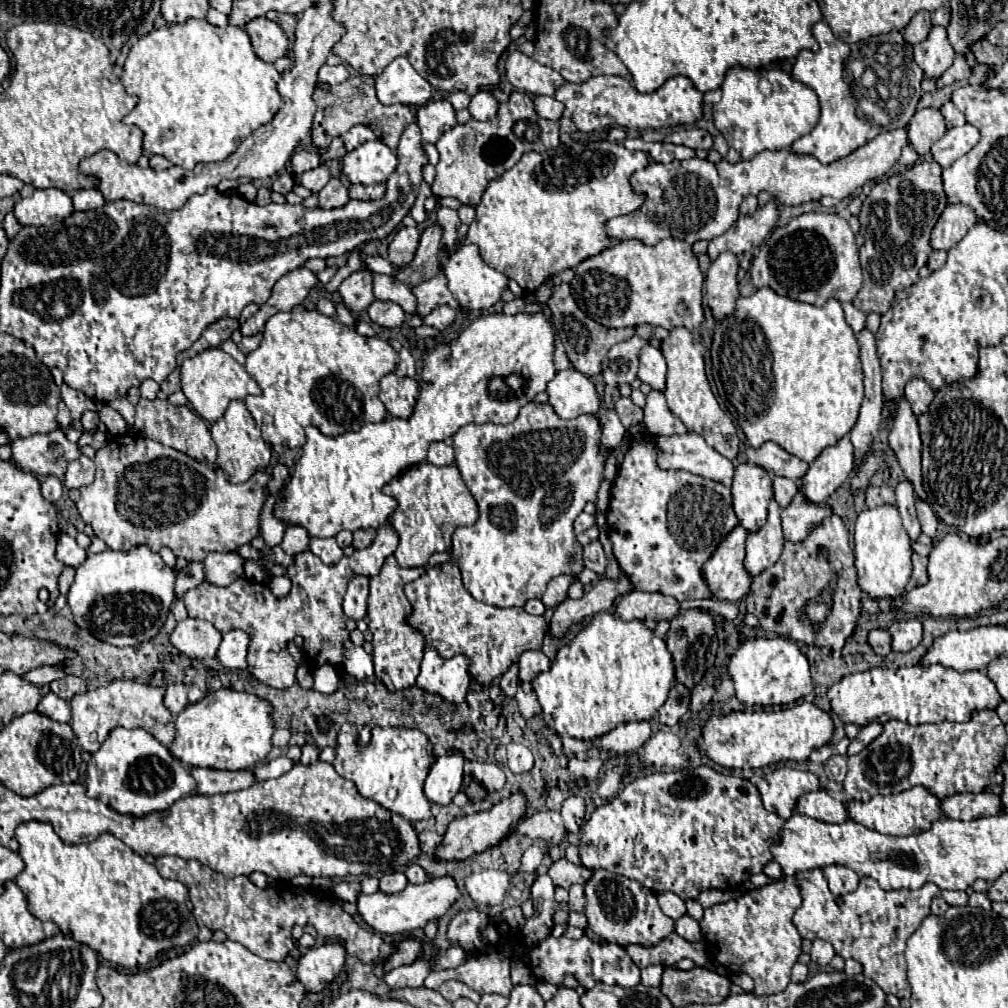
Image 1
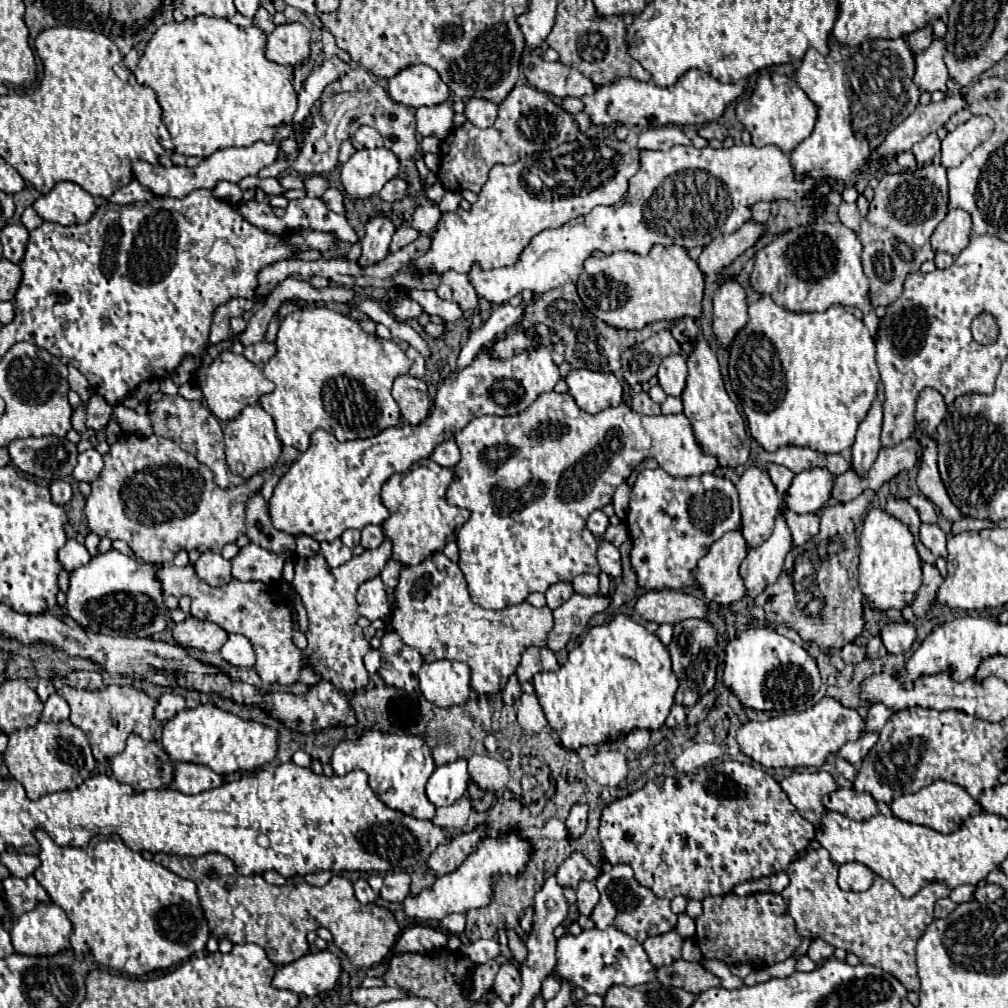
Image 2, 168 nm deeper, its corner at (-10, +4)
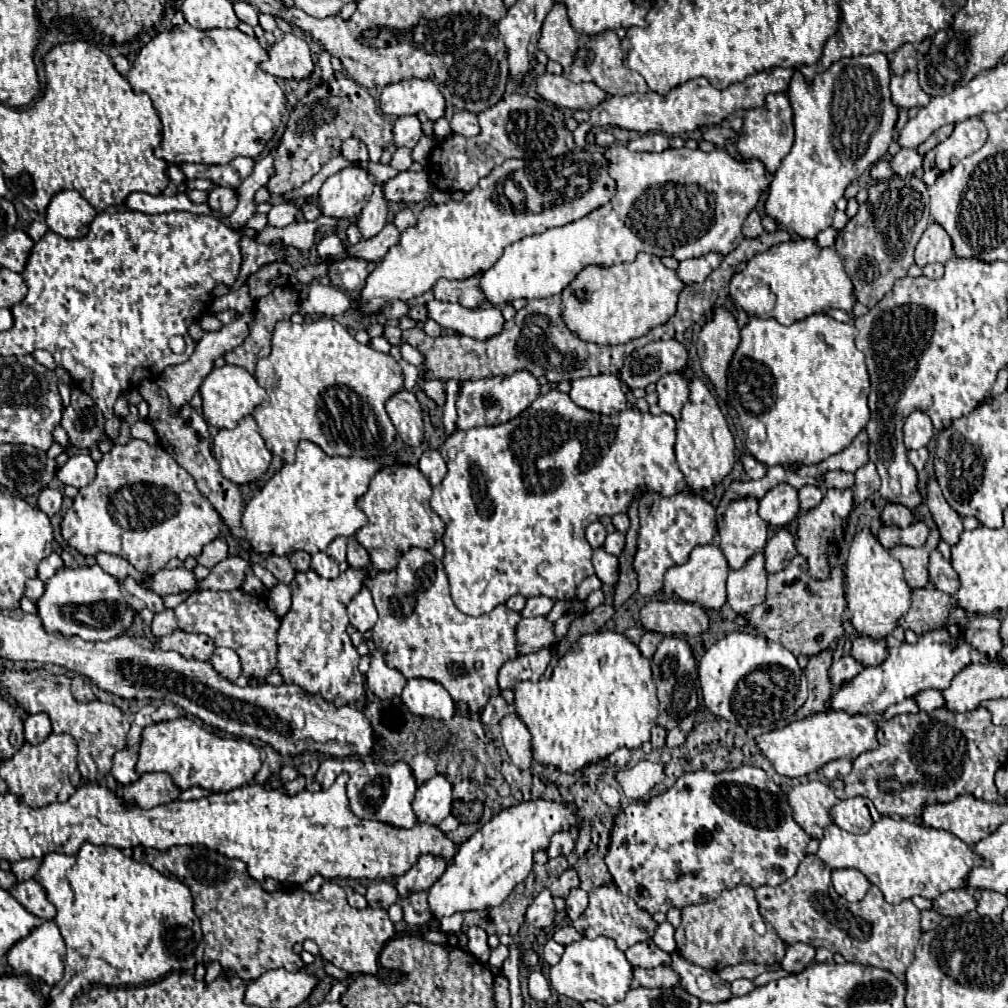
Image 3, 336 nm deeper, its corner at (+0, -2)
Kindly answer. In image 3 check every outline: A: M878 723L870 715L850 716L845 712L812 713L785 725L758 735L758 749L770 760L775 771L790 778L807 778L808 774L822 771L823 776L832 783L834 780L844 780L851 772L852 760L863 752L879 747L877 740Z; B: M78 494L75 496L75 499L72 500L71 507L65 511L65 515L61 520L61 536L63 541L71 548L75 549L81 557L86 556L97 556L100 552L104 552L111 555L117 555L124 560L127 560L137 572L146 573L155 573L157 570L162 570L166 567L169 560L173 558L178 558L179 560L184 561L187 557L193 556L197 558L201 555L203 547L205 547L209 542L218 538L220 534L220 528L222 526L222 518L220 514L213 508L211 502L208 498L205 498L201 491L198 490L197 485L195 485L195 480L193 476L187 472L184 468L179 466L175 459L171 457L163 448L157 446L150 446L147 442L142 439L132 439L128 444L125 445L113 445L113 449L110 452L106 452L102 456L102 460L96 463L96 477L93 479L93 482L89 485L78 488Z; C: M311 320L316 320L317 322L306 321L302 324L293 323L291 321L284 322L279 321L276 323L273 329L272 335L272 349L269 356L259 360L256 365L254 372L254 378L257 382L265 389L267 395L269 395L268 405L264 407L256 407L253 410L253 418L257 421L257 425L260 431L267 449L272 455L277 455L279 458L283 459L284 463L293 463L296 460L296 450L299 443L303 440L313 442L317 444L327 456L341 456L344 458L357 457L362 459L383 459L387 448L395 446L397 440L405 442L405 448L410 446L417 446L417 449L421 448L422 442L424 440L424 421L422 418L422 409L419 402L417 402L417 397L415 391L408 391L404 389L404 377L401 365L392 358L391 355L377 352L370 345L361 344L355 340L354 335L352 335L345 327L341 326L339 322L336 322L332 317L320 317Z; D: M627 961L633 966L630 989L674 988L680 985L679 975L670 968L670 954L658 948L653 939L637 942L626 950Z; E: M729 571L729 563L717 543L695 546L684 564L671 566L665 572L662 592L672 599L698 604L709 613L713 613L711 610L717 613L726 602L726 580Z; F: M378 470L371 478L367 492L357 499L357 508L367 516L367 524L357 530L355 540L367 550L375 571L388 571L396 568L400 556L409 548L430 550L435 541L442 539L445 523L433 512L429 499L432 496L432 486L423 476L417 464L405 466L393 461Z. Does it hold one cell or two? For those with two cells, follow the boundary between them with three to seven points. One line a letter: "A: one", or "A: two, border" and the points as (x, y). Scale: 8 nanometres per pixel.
A: two, border (851, 761), (847, 758), (832, 759), (822, 770)
B: one
C: two, border (403, 389), (397, 391), (385, 403), (386, 414), (396, 430), (396, 437), (398, 439)
D: two, border (668, 965), (656, 965), (649, 968), (633, 967)
E: one
F: one

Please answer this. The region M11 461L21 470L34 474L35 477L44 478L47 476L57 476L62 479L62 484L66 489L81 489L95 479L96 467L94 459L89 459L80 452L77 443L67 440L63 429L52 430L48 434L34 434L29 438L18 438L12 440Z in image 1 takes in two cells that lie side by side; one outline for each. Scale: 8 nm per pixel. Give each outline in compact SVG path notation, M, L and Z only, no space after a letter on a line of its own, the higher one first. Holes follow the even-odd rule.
M63 429L12 440L10 448L11 461L38 478L52 475L63 479L68 464L81 456L77 443L67 440Z
M81 453L77 460L73 460L67 466L62 484L66 489L81 489L95 479L96 467L94 459L89 459Z

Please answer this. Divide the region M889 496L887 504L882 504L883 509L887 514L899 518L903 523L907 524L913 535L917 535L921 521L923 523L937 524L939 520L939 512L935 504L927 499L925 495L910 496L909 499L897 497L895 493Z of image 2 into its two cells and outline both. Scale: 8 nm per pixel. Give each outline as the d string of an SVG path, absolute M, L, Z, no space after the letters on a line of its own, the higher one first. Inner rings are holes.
M892 493L893 496L889 496L887 504L882 504L883 509L887 514L899 518L903 523L907 524L909 530L913 535L917 535L919 530L919 525L921 524L921 519L919 517L916 509L909 504L909 501L903 498L897 497L895 493Z
M914 495L910 496L909 504L918 512L920 519L923 523L937 524L939 520L939 512L937 511L935 504L931 500L927 499L925 495Z

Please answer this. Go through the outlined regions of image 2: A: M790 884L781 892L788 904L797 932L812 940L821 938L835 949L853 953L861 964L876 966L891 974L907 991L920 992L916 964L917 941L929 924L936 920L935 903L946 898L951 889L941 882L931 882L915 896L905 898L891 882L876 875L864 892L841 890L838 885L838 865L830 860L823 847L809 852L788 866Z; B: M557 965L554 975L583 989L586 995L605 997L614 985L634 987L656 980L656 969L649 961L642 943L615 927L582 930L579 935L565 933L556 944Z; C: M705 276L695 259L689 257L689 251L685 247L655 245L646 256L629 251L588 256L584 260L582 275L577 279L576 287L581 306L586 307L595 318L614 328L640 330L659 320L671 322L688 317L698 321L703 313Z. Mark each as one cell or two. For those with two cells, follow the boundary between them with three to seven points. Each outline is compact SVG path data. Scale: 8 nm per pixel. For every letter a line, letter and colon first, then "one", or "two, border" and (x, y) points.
A: one
B: one
C: one

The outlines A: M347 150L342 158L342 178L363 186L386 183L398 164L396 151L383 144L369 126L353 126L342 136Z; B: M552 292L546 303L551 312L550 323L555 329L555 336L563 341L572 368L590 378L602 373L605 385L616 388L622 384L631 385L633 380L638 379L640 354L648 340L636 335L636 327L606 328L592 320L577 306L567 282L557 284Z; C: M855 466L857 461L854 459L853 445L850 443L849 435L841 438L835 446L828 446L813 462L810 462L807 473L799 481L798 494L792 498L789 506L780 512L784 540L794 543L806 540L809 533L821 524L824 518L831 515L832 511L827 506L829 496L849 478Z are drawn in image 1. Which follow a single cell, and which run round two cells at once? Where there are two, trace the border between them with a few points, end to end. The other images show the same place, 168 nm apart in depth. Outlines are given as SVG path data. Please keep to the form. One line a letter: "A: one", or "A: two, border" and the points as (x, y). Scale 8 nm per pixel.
A: two, border (376, 139), (364, 141), (351, 151), (347, 151)
B: two, border (635, 335), (623, 341), (618, 341), (608, 350), (601, 362), (602, 372)
C: two, border (798, 493), (808, 501), (826, 505)

